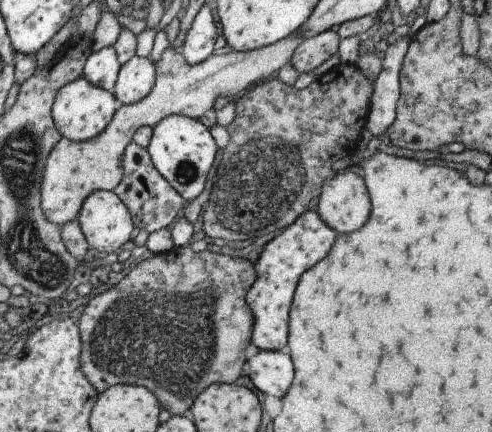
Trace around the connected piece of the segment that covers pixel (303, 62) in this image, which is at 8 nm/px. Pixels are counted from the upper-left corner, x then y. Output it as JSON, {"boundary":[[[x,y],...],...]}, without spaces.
{"boundary":[[[336,29],[321,32],[312,38],[302,40],[292,51],[288,63],[299,73],[309,72],[339,50],[339,36]]]}

